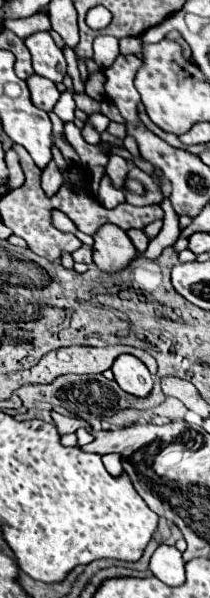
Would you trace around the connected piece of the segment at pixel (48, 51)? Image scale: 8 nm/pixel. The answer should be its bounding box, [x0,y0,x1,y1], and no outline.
[24,32,66,84]

